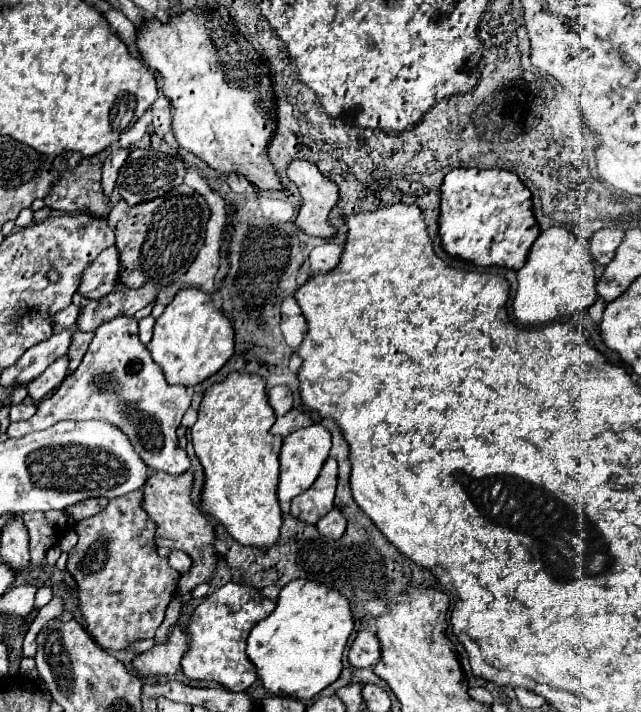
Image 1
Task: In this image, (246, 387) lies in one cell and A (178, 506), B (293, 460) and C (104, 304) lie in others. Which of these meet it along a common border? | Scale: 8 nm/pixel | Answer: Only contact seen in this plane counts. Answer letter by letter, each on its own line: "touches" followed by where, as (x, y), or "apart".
A: touches (207, 514)
B: touches (279, 470)
C: apart

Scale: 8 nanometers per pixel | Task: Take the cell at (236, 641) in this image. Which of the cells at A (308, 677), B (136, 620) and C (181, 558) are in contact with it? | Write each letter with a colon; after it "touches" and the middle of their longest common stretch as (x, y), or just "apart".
A: touches (249, 634)
B: apart
C: apart

